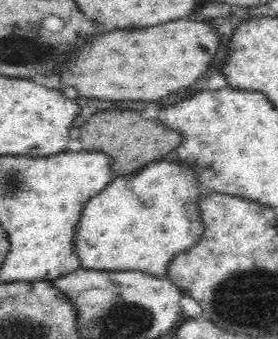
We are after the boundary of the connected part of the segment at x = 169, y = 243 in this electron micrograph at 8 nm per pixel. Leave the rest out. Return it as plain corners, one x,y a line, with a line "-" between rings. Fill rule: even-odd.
151,162
139,174
113,180
101,196
85,204
77,254
83,269
99,272
141,271
161,277
177,254
201,242
205,223
199,211
201,194
195,168
181,162

